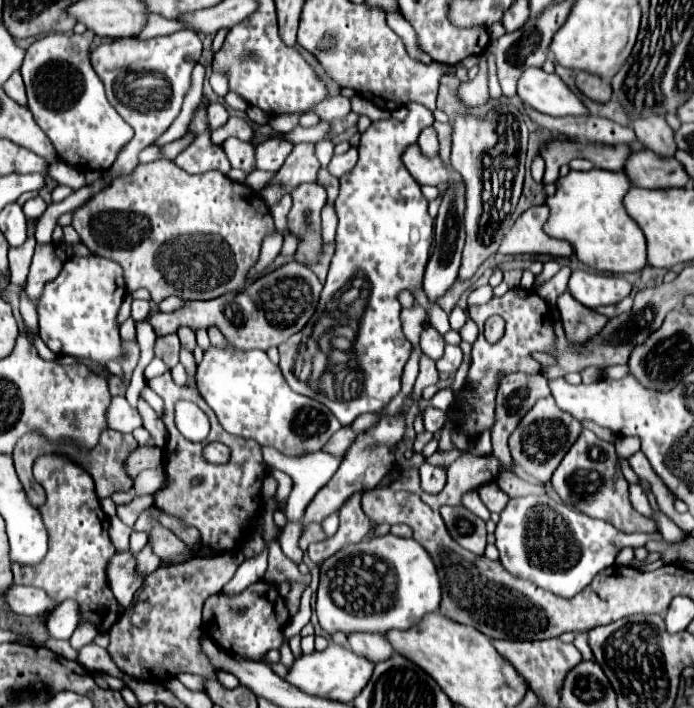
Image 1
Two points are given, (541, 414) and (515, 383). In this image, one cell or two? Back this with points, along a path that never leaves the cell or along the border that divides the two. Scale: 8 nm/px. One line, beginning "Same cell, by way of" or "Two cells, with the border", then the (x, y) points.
Two cells, with the border (513, 466), (513, 457), (508, 447), (511, 434), (517, 429), (519, 422), (526, 416), (526, 413), (533, 409), (533, 406), (540, 399), (551, 395)

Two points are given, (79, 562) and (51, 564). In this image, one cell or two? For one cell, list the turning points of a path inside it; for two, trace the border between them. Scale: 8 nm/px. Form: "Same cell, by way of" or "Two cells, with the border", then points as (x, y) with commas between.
Same cell, by way of (65, 567)

